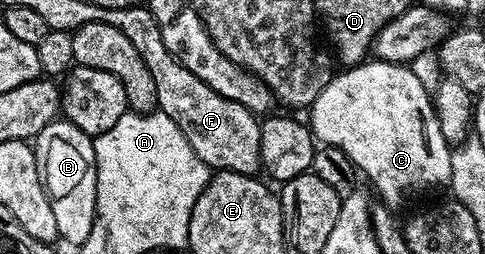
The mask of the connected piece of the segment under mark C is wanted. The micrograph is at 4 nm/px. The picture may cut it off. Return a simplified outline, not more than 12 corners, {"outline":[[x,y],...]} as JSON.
{"outline":[[408,66],[337,71],[310,109],[385,208],[449,183],[453,149]]}

